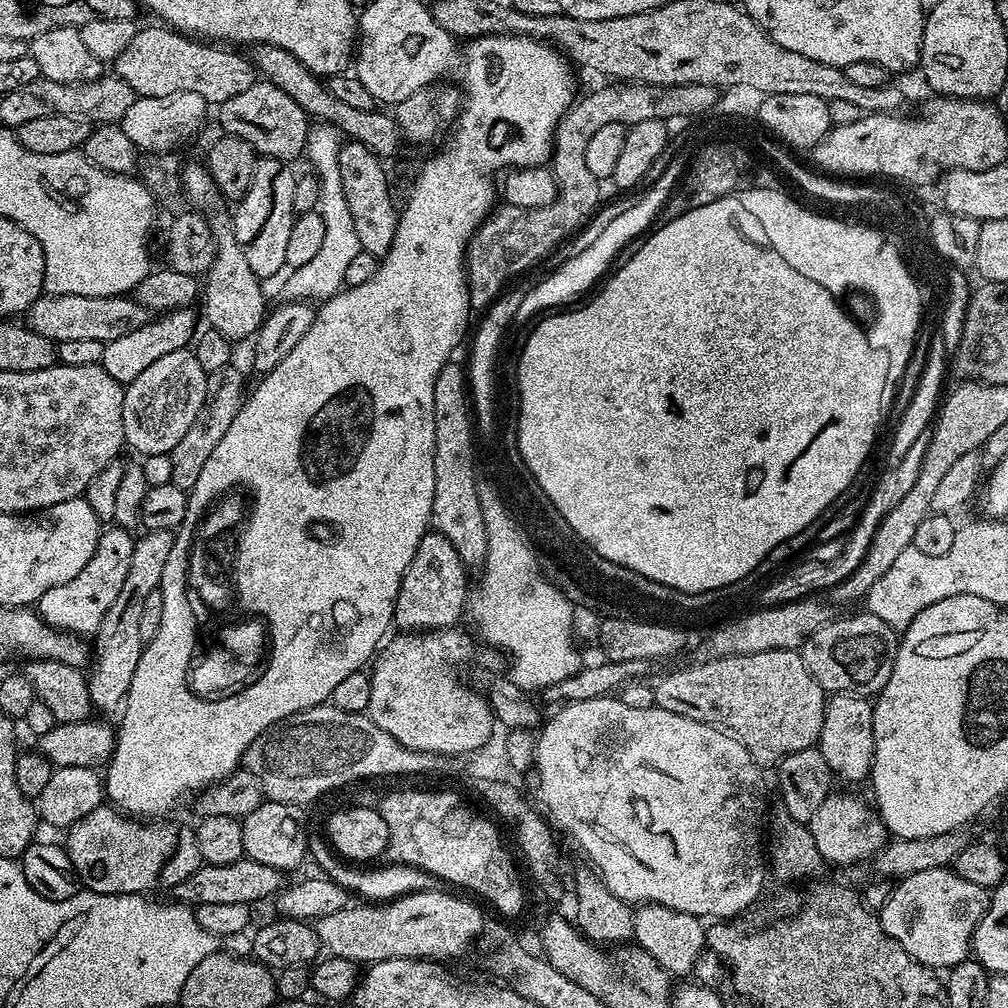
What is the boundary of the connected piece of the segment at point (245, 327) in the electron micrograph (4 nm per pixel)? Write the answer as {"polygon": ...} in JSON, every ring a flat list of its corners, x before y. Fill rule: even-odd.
{"polygon":[[231,223,216,224,216,253,214,262,209,266,206,279,202,284,202,304,204,300,204,316,207,327,218,330,226,339,239,342,255,337,256,331,264,322,266,307,264,308,264,288,261,277,250,270,246,257,242,254,242,246,232,233]]}

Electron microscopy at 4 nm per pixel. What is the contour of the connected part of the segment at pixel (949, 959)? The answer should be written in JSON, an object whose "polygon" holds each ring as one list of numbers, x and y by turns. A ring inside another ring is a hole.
{"polygon":[[951,867,918,870,897,884,878,910,882,930,927,968,947,970,969,959,972,937,988,909,989,889,966,882]]}

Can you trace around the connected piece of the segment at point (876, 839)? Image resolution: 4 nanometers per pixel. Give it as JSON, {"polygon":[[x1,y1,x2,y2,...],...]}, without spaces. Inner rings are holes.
{"polygon":[[833,794,818,806,814,818,808,820,808,829,818,846,821,861,832,864,856,864,859,860,875,857,886,843,886,829,867,799,855,800,852,796]]}

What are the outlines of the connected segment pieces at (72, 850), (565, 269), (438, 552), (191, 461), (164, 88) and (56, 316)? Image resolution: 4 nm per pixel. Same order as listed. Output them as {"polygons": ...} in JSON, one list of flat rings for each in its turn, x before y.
{"polygons":[[[112,806,95,808,67,829,66,851,87,891,98,894,152,894,155,888,171,890,190,878,202,865,191,827,168,822,145,822]],[[654,184,647,189,644,193,645,196,635,204,635,202,629,203,626,211,622,214,618,214,618,218,614,218,606,230,602,230,602,234,598,236,595,242,586,250,576,254,574,257,570,257,564,261,561,261,556,267,556,270,552,271,546,278,536,283,532,288,528,288,518,306,518,310,514,316,514,320,522,324,529,323,538,312,538,310,548,310,556,305,567,305,570,303,572,296,579,293,580,289,585,289,587,285,597,279,604,269,604,265,610,262,611,257,614,256,617,249,623,242,629,238,634,237,634,233,640,231,640,228,645,226,645,223,649,221,649,217,653,215,653,209,657,204,665,200,665,198,658,198,658,184]],[[435,530,425,532,422,542,418,542,414,558,410,558,410,566,400,583,392,615,395,627,404,632,436,632,440,628,453,627,457,623,456,619,463,614,464,603,468,600,468,572,469,569,462,562,462,558,458,558,458,550,450,546,450,538]],[[231,364,222,367,220,370,209,373,207,378,207,396,204,399,202,409,194,418,193,425,186,432,185,437,172,448,169,456,173,463,171,470,171,484,178,486,184,491,191,491,194,483,198,480,199,471,202,470,203,463,210,456,218,441,226,434,227,427,234,420,241,405,246,398,246,387,244,388,244,376]],[[167,26,156,27,160,28,141,27,136,31,134,38,130,38,130,46,126,46,126,50,122,50,122,54,114,61,115,75,126,81,136,91,137,97,161,98,178,94,180,91,190,91,200,94,209,105,219,106,222,102,226,102,226,98,234,98,234,94,242,94,242,90,250,90,250,86,257,83,256,67,247,55,239,56,236,53,239,51,189,38]],[[62,294,61,296,40,296,26,313,27,327,42,338,50,338,57,345,62,342,102,342,107,344,122,334,130,334,150,323,150,313,135,298,123,296,83,296]]]}

